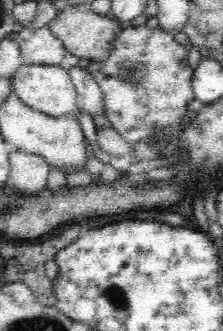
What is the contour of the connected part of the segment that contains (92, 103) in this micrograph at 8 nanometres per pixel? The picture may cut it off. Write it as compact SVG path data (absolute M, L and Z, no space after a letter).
M79 66L72 67L68 72L76 91L75 112L87 114L92 119L96 115L106 117L103 92L93 76Z

